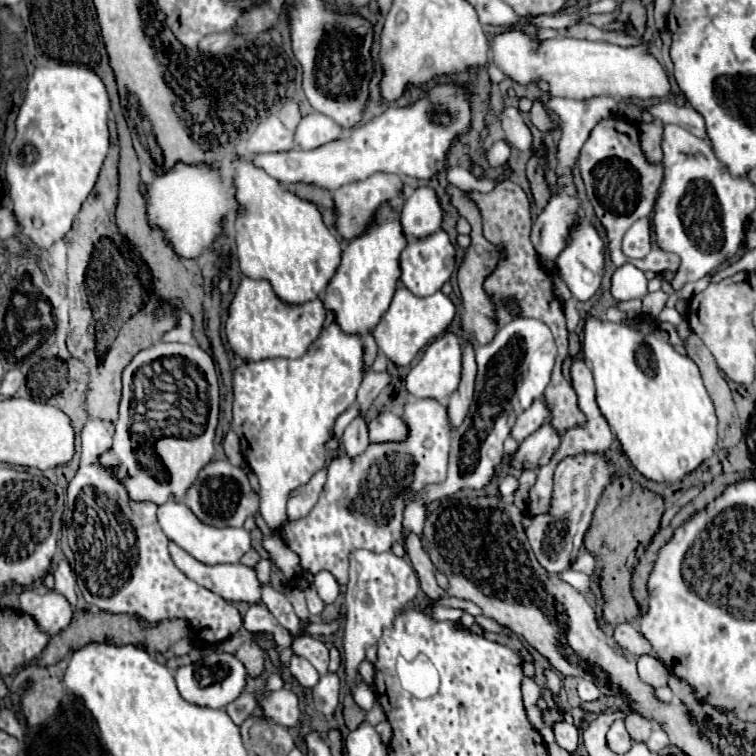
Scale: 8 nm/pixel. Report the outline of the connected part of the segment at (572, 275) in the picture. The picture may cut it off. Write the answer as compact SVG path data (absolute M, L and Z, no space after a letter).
M581 215L579 221L571 227L567 245L555 261L559 277L569 287L569 291L573 293L573 297L577 301L585 303L599 291L601 281L603 281L603 273L605 273L605 251L607 251L607 247L605 247L605 241L601 239L597 227L591 221L587 221L585 215Z

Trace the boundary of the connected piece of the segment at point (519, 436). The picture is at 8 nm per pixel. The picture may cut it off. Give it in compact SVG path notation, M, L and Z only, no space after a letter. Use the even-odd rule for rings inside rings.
M539 397L533 401L533 405L527 411L523 411L517 417L517 423L515 423L511 435L513 435L513 439L523 441L531 433L535 433L543 423L549 423L549 421L551 421L551 409L549 409L545 397Z

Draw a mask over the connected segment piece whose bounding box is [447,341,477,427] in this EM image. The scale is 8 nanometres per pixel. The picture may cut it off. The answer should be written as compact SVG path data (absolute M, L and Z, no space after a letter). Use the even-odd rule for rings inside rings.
M467 341L463 349L463 373L461 373L461 383L459 389L449 397L449 419L453 427L459 427L469 411L469 405L473 401L473 385L475 385L475 375L477 375L477 363L475 363L475 347L471 341Z

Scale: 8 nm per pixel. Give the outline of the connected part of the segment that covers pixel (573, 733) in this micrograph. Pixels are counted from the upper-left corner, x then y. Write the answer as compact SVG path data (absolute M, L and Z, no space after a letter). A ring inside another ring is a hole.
M559 721L553 725L553 731L555 731L555 739L557 743L567 749L569 753L575 753L577 751L577 743L579 743L579 731L575 725L569 725L565 721Z

